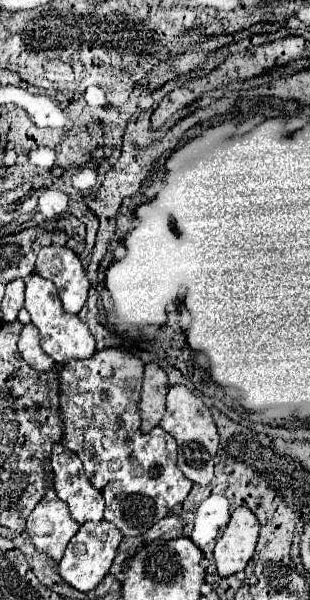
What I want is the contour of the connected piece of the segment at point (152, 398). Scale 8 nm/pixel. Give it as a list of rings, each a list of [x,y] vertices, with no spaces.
[[[145,364],[145,376],[141,386],[141,432],[149,432],[159,424],[165,412],[165,396],[167,396],[167,374],[155,364]]]

